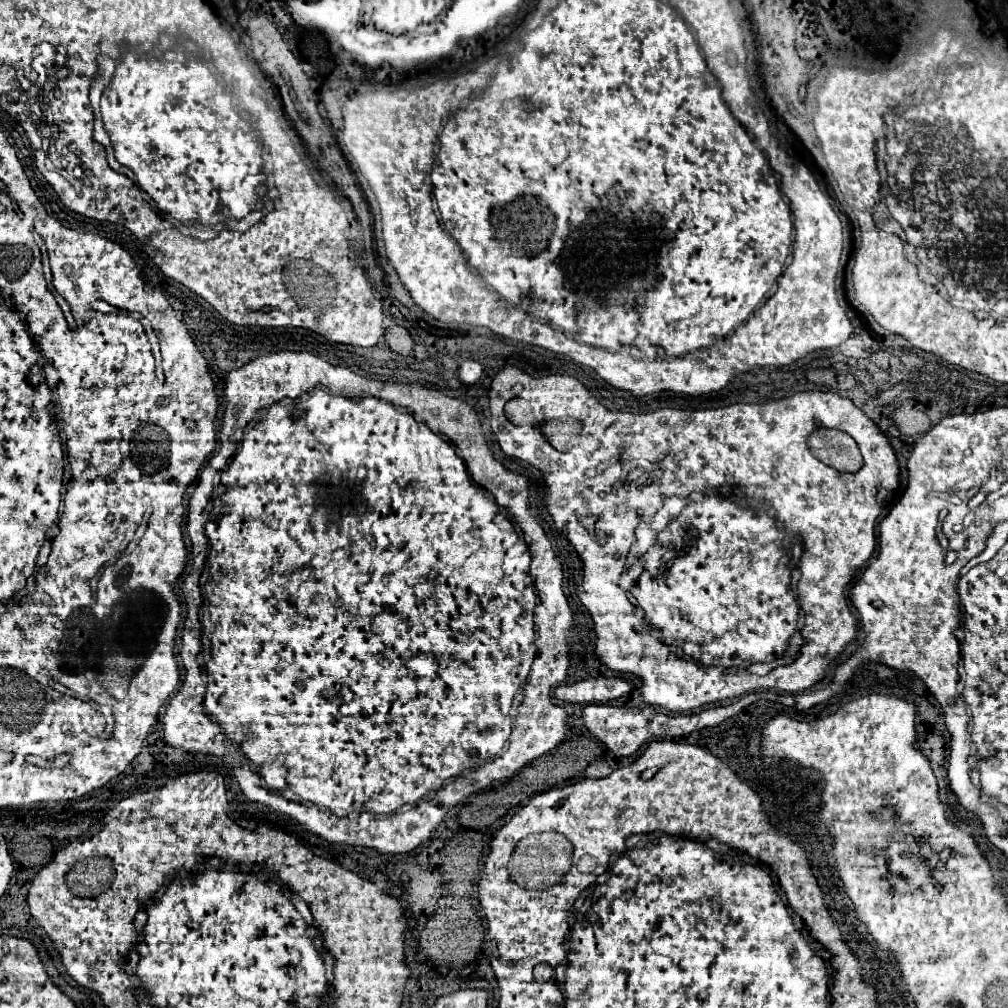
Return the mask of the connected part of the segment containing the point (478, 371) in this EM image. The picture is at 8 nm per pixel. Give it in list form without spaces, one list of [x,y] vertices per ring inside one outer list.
[[[464,360],[458,368],[458,376],[462,378],[464,384],[474,384],[482,376],[482,366],[474,360]]]

